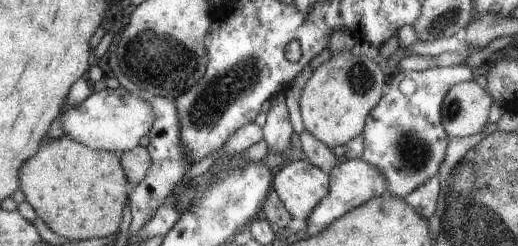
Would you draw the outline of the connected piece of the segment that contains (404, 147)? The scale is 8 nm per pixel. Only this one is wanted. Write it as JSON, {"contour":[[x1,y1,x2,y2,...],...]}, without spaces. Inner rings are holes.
{"contour":[[460,64,421,71,400,71,392,77,388,92,371,110,367,126,361,134,365,148,361,157,381,170,387,178,388,193,404,198,438,171,440,163,444,161,450,138,443,125,443,98,452,86,481,79,483,72,484,68,480,75,478,68],[404,78,410,78,416,83,416,90,412,94,400,91,398,84]]}

